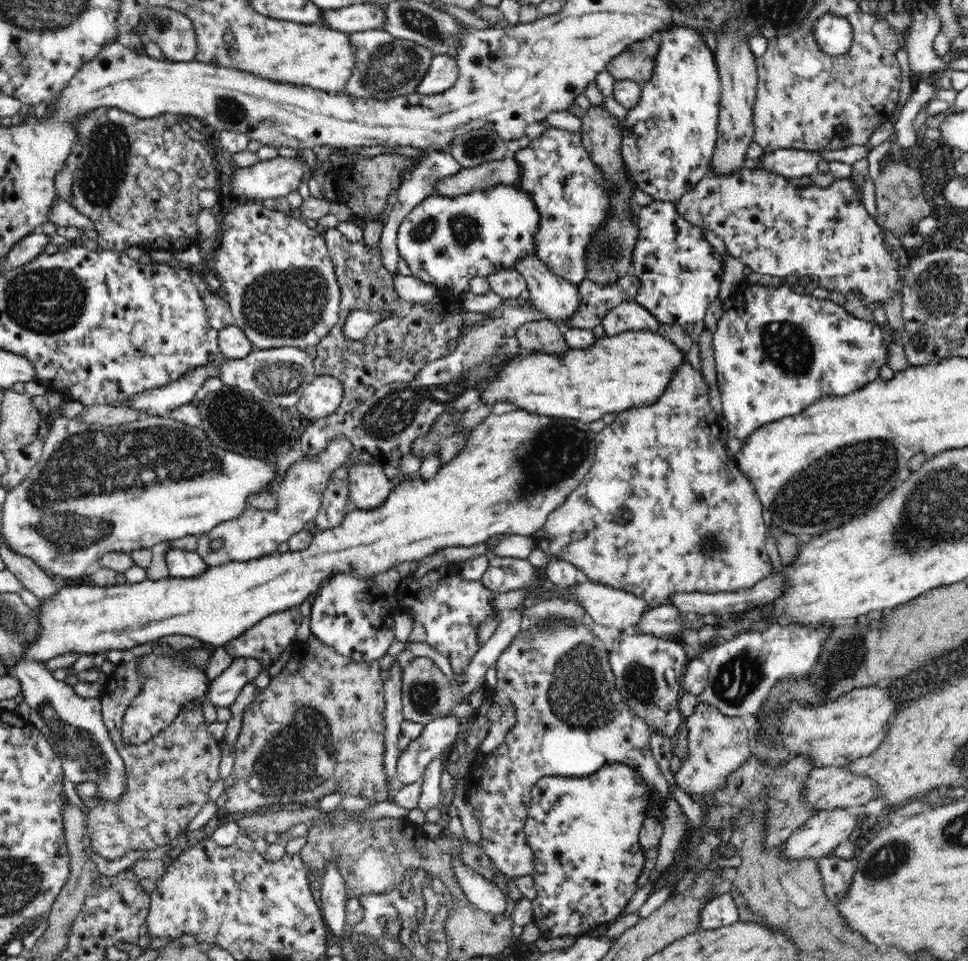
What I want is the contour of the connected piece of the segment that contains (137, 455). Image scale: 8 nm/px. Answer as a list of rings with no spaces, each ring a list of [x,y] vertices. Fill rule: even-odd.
[[[49,391],[51,429],[41,460],[26,479],[7,491],[1,514],[1,538],[6,547],[32,559],[51,576],[86,577],[88,567],[108,552],[130,552],[188,534],[206,534],[222,521],[240,516],[249,506],[248,494],[262,492],[274,478],[274,464],[214,446],[199,426],[152,416],[108,426],[66,417],[59,411],[66,403],[58,392]]]

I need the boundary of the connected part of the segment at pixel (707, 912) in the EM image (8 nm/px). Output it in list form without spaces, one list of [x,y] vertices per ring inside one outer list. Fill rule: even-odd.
[[[731,893],[717,896],[706,902],[700,910],[700,922],[696,930],[714,930],[738,921],[738,909]]]

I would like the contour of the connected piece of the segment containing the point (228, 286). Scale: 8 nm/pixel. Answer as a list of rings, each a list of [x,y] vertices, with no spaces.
[[[240,201],[222,220],[222,239],[217,252],[215,275],[226,292],[235,326],[242,329],[254,348],[317,346],[338,322],[340,285],[321,234],[302,223],[293,212],[266,208],[261,201]]]

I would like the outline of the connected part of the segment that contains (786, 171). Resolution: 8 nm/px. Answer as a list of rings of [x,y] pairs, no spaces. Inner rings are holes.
[[[778,149],[762,157],[761,168],[777,172],[786,178],[811,176],[817,172],[818,162],[823,160],[822,153],[822,150]]]

